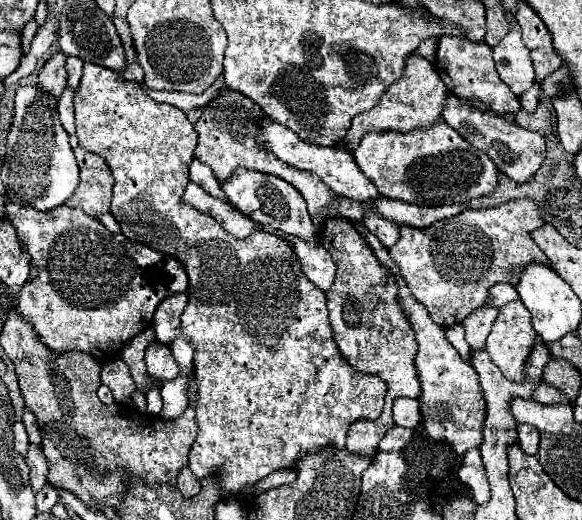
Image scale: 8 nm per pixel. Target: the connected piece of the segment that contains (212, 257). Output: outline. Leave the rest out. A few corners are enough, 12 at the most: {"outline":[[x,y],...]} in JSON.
{"outline":[[83,67],[121,233],[183,263],[197,479],[345,447],[385,383],[291,245],[181,203],[189,117]]}

